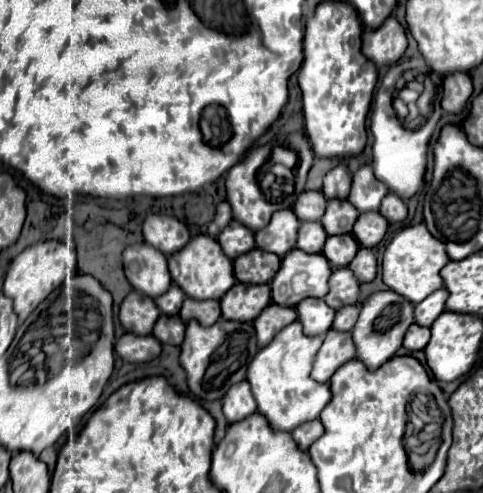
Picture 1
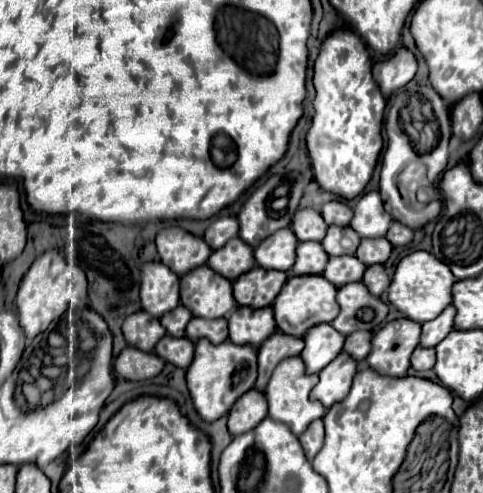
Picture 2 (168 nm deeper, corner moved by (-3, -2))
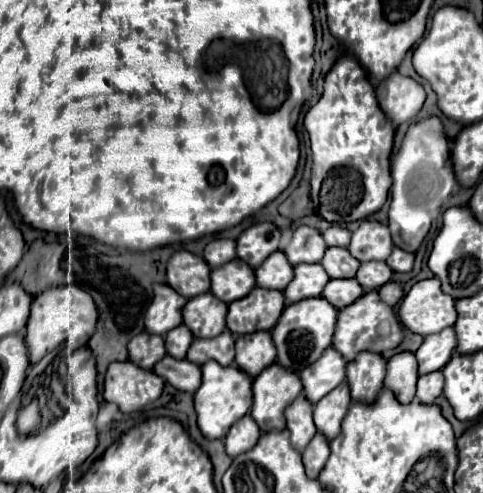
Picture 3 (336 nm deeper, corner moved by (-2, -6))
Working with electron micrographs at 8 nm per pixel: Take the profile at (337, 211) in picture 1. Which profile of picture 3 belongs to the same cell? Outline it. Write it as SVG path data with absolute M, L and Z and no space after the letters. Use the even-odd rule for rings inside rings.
M327 247L321 265L329 277L353 277L359 261L345 247Z

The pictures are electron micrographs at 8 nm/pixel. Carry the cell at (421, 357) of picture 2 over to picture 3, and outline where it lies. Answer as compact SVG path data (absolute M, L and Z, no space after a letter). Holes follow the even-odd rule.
M431 371L431 373L419 375L415 401L419 401L419 403L435 403L435 399L441 395L441 391L443 391L443 375L441 375L441 371Z

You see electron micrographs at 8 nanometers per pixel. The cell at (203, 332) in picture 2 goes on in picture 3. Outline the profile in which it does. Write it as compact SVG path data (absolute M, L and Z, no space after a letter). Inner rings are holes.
M225 329L221 335L211 337L211 339L195 337L187 351L187 359L197 365L203 365L207 359L215 359L217 363L231 365L233 357L235 357L233 343L235 343L235 335L229 329Z

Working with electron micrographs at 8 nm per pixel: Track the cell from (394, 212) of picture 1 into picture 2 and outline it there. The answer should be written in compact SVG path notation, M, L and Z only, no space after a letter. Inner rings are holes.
M394 221L394 223L390 225L390 231L388 231L386 239L392 243L392 247L406 247L406 245L412 243L414 233L412 233L408 227L404 227L404 225L400 225L400 223Z

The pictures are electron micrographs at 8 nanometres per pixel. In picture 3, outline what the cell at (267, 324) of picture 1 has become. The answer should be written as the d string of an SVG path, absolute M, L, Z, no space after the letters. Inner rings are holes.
M279 363L267 365L253 379L253 405L251 417L257 421L261 431L273 431L285 427L283 407L295 399L303 389L301 379L295 371L281 367Z

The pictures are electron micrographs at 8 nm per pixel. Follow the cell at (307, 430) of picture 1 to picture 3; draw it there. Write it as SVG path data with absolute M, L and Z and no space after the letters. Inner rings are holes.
M317 431L303 451L303 463L309 477L319 475L319 471L323 469L323 463L327 461L327 455L329 455L329 441L321 431Z

